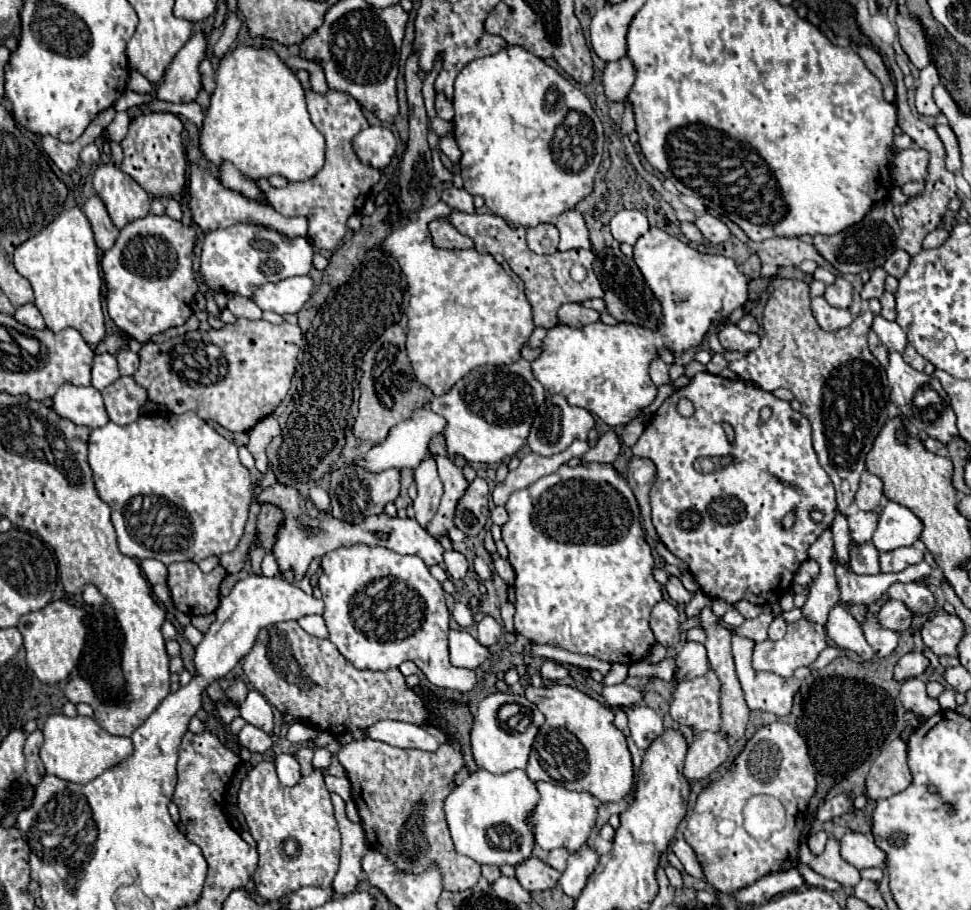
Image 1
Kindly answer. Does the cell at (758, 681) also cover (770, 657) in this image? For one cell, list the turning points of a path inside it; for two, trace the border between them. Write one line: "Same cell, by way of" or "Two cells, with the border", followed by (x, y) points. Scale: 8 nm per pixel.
Two cells, with the border (756, 644), (752, 659), (752, 665), (755, 670), (774, 672), (779, 676), (788, 678), (794, 674), (797, 668), (809, 667)

